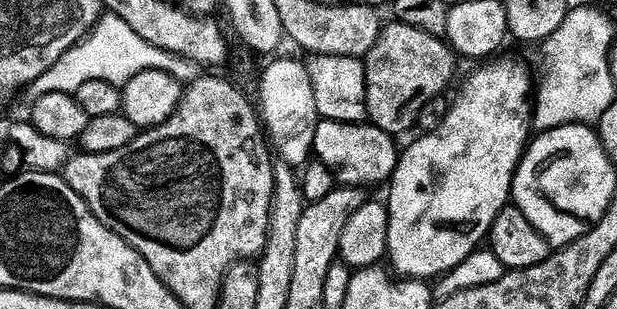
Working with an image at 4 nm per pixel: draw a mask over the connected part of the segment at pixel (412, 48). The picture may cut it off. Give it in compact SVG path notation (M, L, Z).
M392 22L382 29L382 36L375 44L375 48L365 57L367 69L367 115L370 123L391 136L402 137L402 132L407 132L418 125L421 110L433 102L433 98L444 95L455 76L456 53L446 39L440 38L434 31L426 32L423 28L411 22Z

